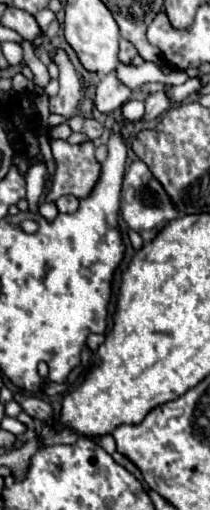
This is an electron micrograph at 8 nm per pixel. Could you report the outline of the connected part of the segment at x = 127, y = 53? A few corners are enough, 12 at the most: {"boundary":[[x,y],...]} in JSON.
{"boundary":[[121,40],[119,60],[131,64],[137,50],[131,42]]}

